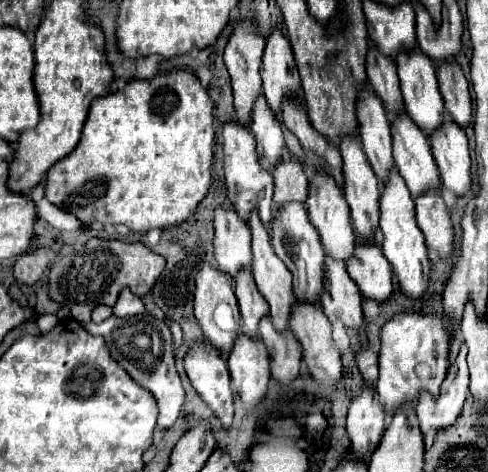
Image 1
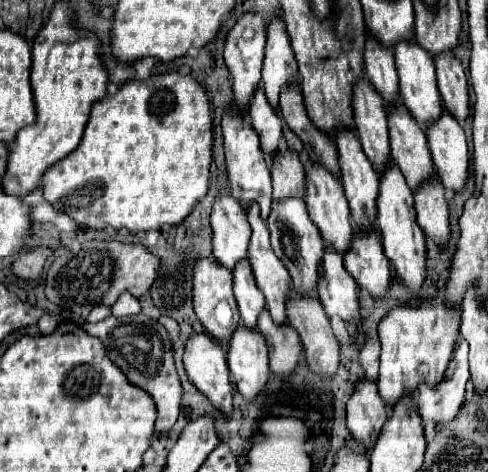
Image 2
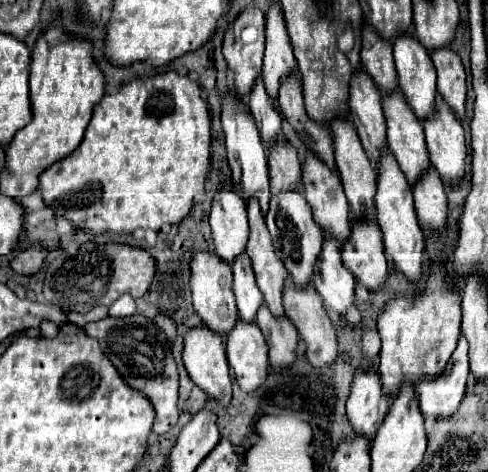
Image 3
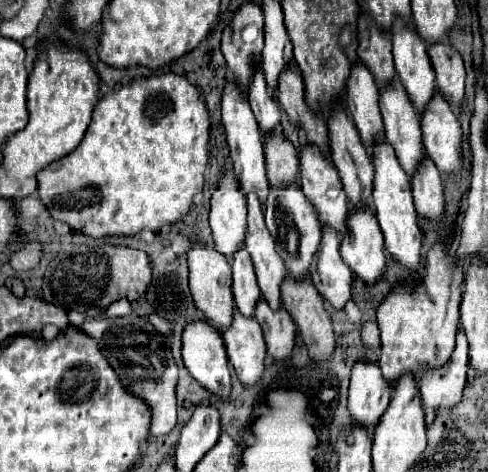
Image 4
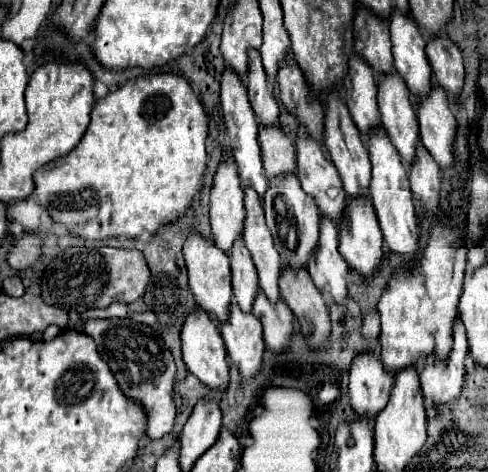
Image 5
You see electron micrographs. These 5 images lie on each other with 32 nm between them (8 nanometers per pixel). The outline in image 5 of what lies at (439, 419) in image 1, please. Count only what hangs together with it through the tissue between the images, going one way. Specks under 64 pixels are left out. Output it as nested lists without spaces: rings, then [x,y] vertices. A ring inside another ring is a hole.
[[[456,320],[456,334],[454,334],[454,348],[448,360],[426,360],[426,366],[420,374],[420,386],[424,394],[426,406],[438,406],[444,402],[452,402],[460,396],[464,376],[466,376],[466,360],[468,342],[466,332],[460,320]]]

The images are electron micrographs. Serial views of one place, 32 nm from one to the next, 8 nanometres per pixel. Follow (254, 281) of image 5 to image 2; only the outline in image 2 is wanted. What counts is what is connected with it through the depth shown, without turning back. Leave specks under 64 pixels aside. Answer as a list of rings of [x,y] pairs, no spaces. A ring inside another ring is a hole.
[[[242,264],[234,272],[234,296],[238,300],[242,326],[254,330],[260,312],[266,310],[266,300],[264,296],[260,296],[260,290],[256,288],[250,264]]]

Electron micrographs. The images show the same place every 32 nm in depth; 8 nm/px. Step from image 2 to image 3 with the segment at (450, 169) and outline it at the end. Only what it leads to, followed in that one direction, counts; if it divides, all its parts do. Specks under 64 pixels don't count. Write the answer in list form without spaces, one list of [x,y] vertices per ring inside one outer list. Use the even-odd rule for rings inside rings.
[[[440,100],[440,116],[424,124],[426,146],[432,166],[438,170],[442,182],[450,188],[460,186],[466,170],[466,140],[460,120],[448,112],[448,106]]]

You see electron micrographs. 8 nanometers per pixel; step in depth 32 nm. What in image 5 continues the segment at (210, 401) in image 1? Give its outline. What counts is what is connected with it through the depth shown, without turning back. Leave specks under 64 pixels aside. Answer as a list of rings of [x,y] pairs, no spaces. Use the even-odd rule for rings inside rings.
[[[196,310],[194,314],[190,314],[186,318],[180,338],[182,338],[182,356],[186,362],[186,368],[208,388],[226,392],[228,382],[230,382],[230,376],[228,376],[230,368],[228,368],[226,348],[224,348],[222,336],[220,336],[220,328],[216,328],[216,324],[212,324],[212,320],[208,320],[208,316],[204,316],[204,312]]]

